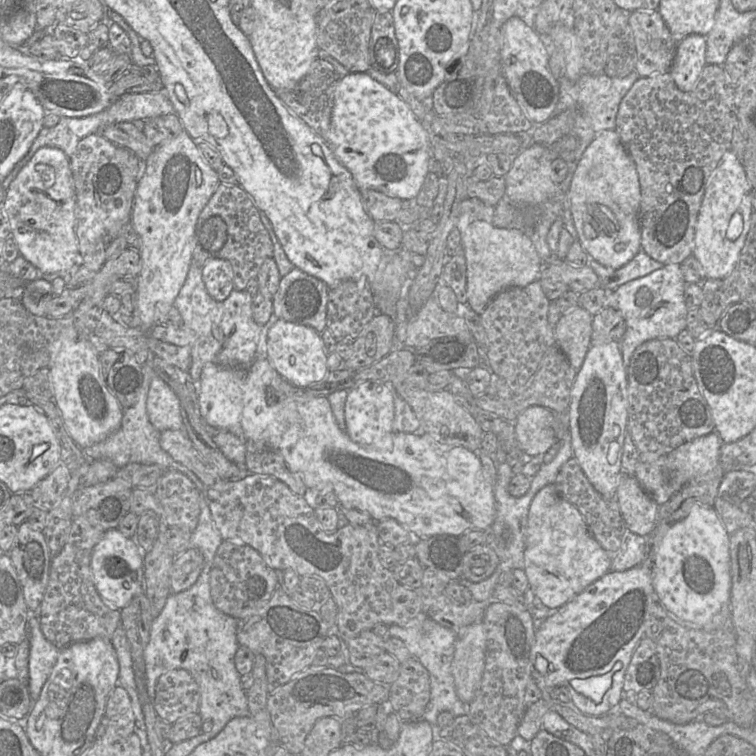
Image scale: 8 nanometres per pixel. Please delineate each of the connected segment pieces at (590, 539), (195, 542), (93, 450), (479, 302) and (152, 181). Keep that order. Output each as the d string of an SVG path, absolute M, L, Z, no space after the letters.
M554 484L540 489L530 504L524 551L529 589L543 605L559 609L609 572L612 558L590 533L583 516L559 497Z
M201 493L200 507L201 507L201 512L199 515L198 524L197 524L197 527L192 532L189 547L197 548L202 552L203 557L204 557L204 566L201 570L201 573L200 573L198 579L189 589L184 590L179 593L170 593L161 613L156 618L153 619L153 622L151 625L151 631L150 631L150 640L144 650L144 660L145 660L145 666L146 666L147 690L148 690L148 695L149 695L151 701L155 697L155 688L156 688L156 684L157 684L158 679L160 678L160 676L162 674L166 673L167 671L170 671L173 669L184 669L184 670L187 670L193 676L194 680L196 681L196 683L199 687L199 693L200 693L198 714L201 716L203 721L212 721L213 727L212 727L211 731L206 732L206 733L211 733L212 738L214 738L231 719L233 719L235 717L248 716L249 710L248 710L247 692L242 688L241 674L237 671L237 669L235 667L235 663L234 663L235 653L236 653L238 647L240 646L237 641L237 627L238 627L239 620L221 612L214 605L212 597L211 597L210 572L211 572L212 564L213 564L217 549L220 546L220 544L223 542L223 539L221 537L219 529L217 528L217 526L212 518L212 515L211 515L211 512L209 509L209 505L207 503L207 497L204 496L204 493Z
M139 392L135 403L128 408L123 408L123 417L120 427L101 442L81 448L82 451L90 460L108 460L117 468L124 467L130 463L141 463L147 465L156 464L161 467L166 467L167 469L178 470L185 474L200 491L204 491L204 485L195 477L194 472L175 461L162 449L159 442L160 431L152 425L147 415L146 399L147 396L141 395Z
M487 220L464 225L462 246L467 269L467 305L482 314L490 301L510 287L525 287L537 281L545 263L523 227L499 228Z
M185 130L156 146L144 161L144 171L138 179L130 222L141 237L141 270L137 276L137 301L133 311L135 326L145 331L156 324L158 303L174 304L193 258L195 228L198 216L220 183L215 171L202 157L197 145Z

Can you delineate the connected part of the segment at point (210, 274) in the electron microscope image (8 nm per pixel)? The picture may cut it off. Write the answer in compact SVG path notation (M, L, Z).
M210 258L204 263L202 279L207 292L216 301L225 300L234 289L232 266L222 258Z

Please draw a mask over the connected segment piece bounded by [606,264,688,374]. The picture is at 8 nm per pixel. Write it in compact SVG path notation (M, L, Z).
M669 264L646 276L631 280L614 291L608 291L606 307L620 312L626 324L619 345L627 374L630 359L640 345L653 339L676 339L686 328L688 308L684 298L685 286L680 264Z

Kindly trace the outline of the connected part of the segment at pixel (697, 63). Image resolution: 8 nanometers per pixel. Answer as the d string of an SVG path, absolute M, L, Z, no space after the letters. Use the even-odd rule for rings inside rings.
M690 34L677 43L675 57L669 70L676 86L683 92L692 90L707 64L706 37Z

